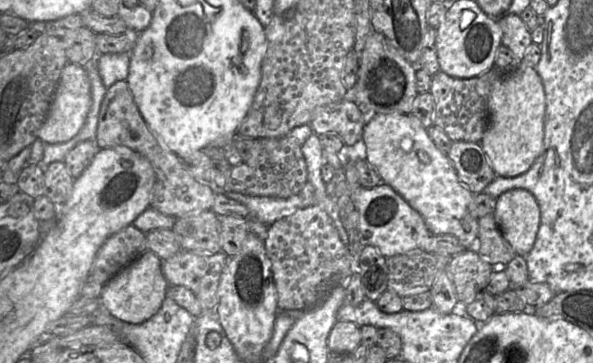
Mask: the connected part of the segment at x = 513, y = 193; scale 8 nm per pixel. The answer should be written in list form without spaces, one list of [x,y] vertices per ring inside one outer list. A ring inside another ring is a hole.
[[[515,188],[496,199],[495,221],[517,255],[525,256],[533,248],[540,226],[540,208],[527,190]]]

